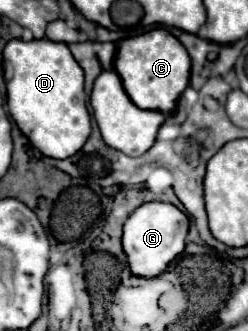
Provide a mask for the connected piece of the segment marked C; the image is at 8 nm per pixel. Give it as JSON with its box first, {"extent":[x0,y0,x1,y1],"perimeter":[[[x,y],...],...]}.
{"extent":[115,28,191,114],"perimeter":[[[155,28],[135,38],[121,40],[117,44],[115,70],[125,84],[129,98],[145,110],[157,110],[163,114],[177,112],[177,100],[183,90],[189,86],[191,76],[191,58],[183,44],[163,28]]]}

